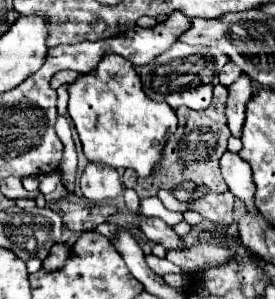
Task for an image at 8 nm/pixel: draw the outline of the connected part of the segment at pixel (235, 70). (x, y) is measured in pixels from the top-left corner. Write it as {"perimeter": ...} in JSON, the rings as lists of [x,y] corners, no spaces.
{"perimeter":[[[226,63],[226,65],[222,67],[222,71],[220,71],[219,82],[224,87],[229,87],[240,75],[242,75],[240,67],[236,67],[234,63]]]}

